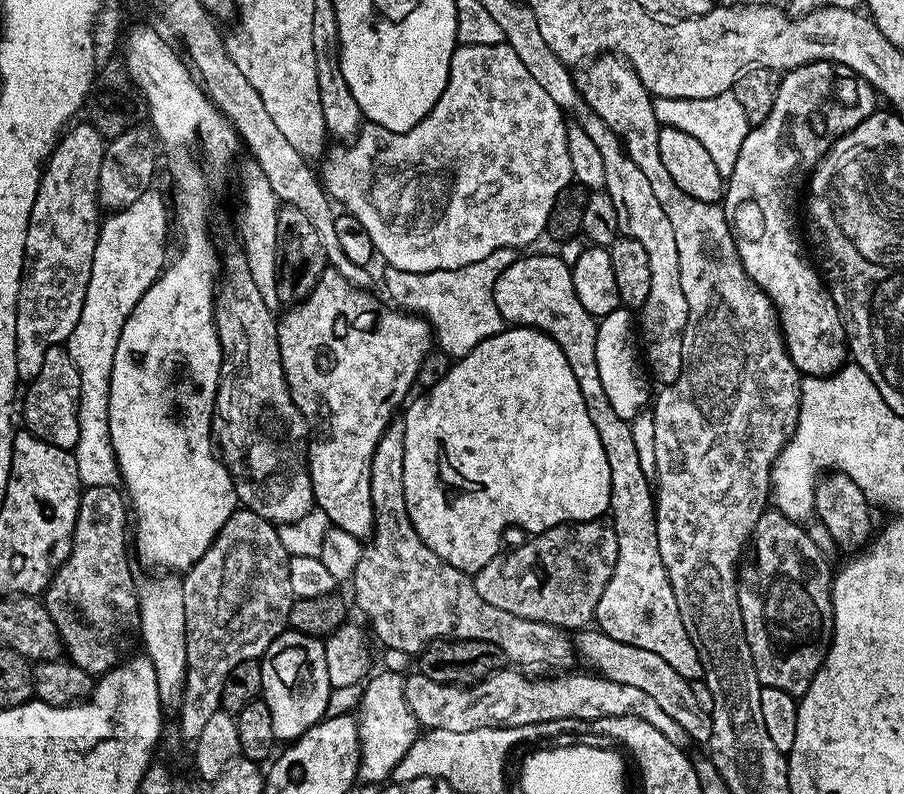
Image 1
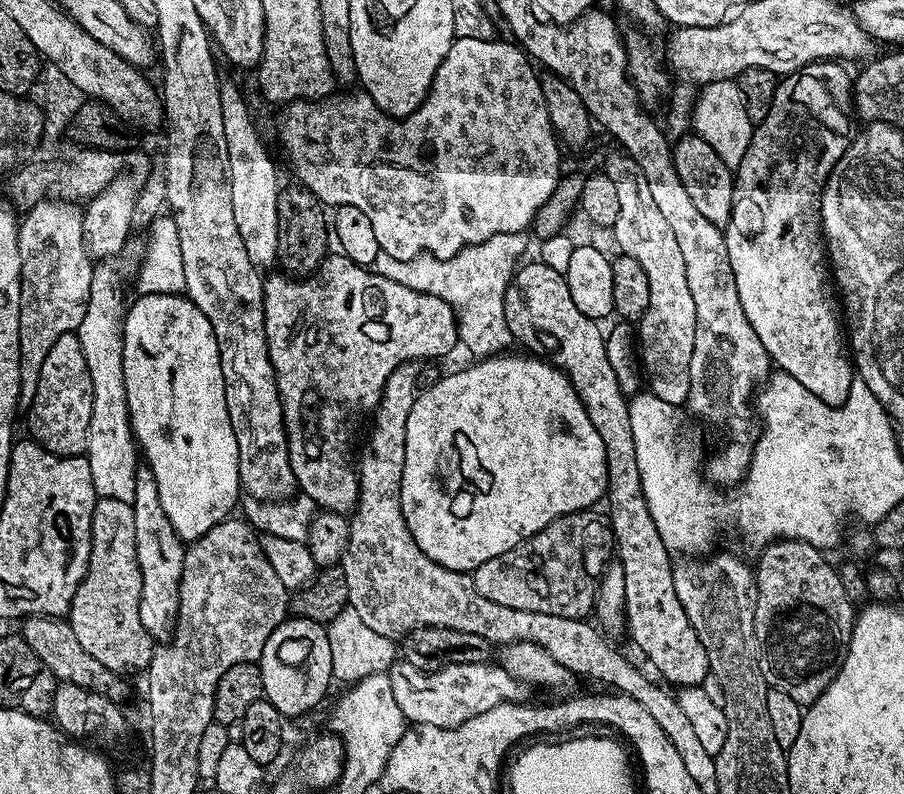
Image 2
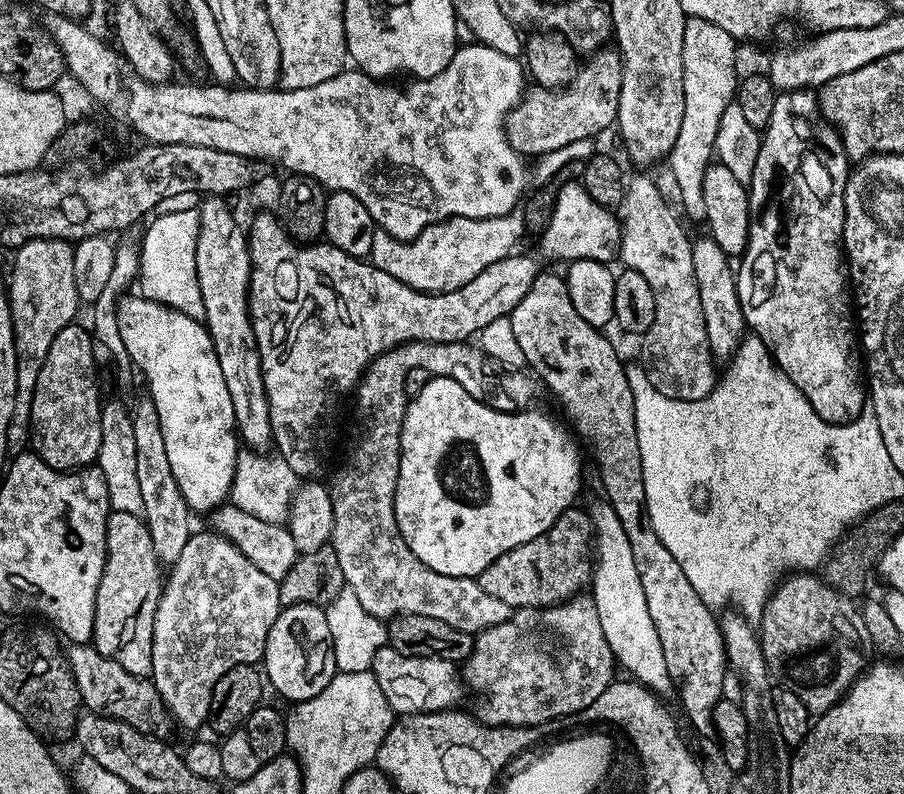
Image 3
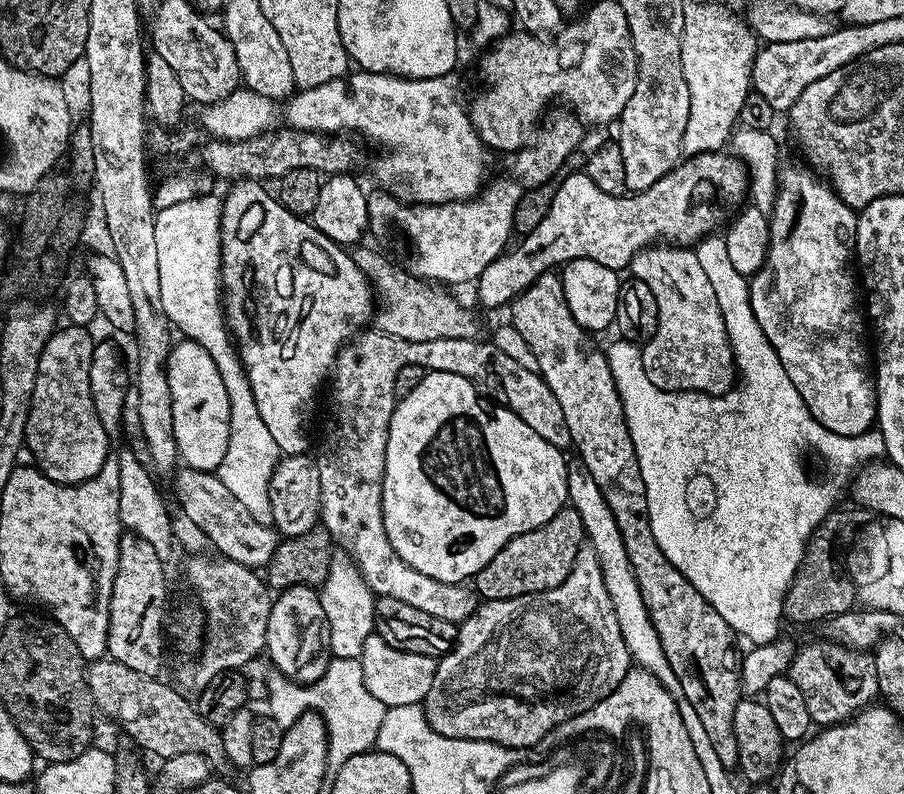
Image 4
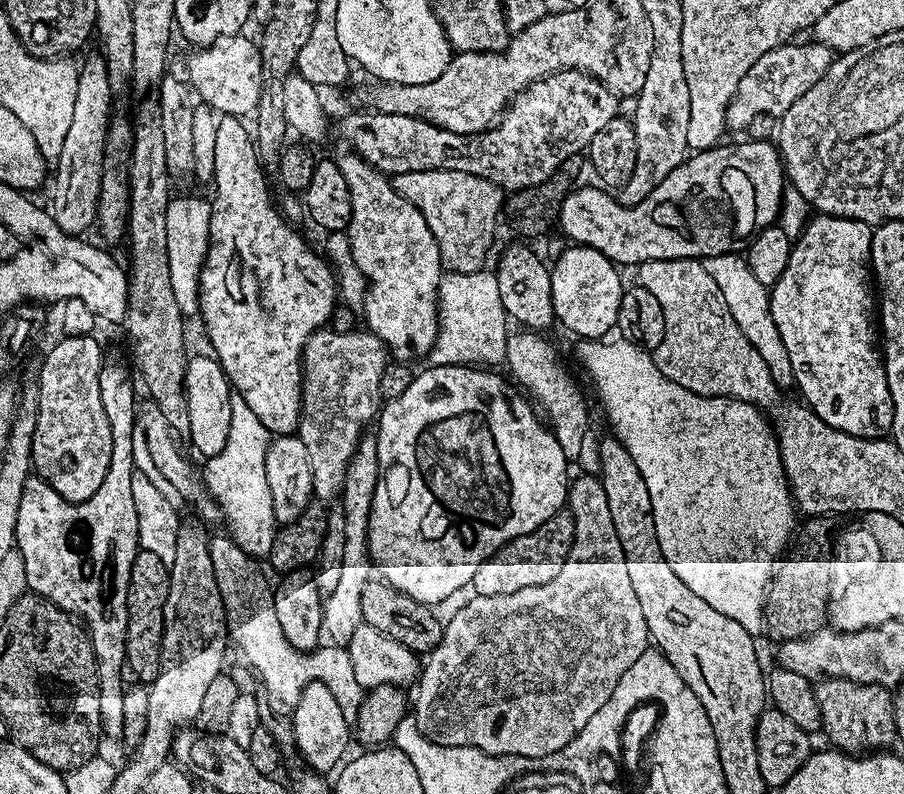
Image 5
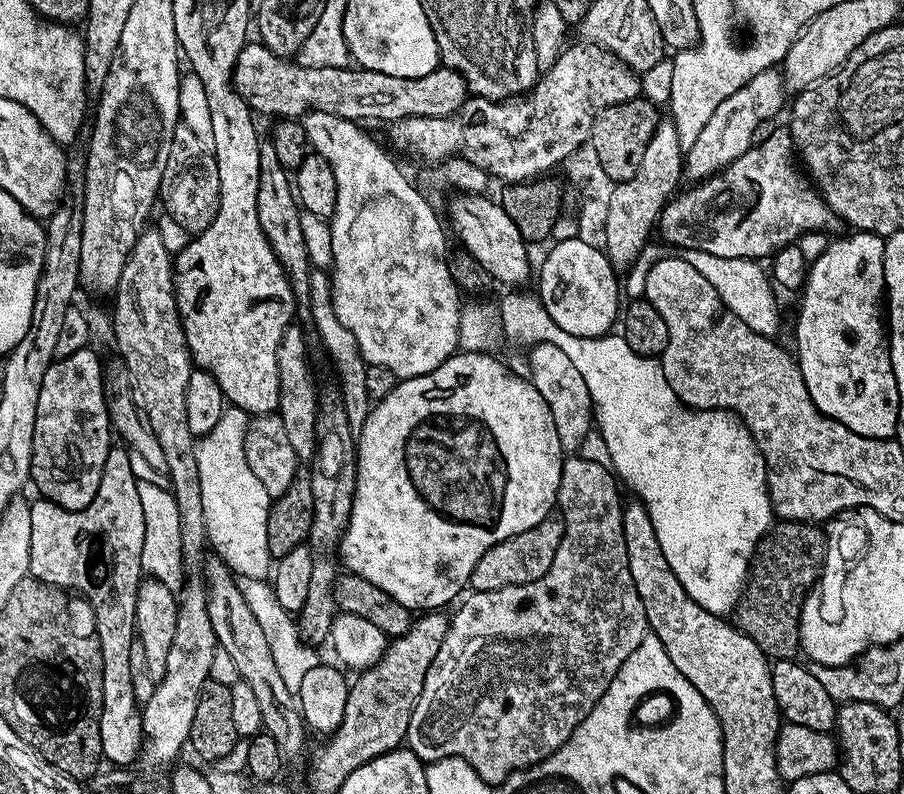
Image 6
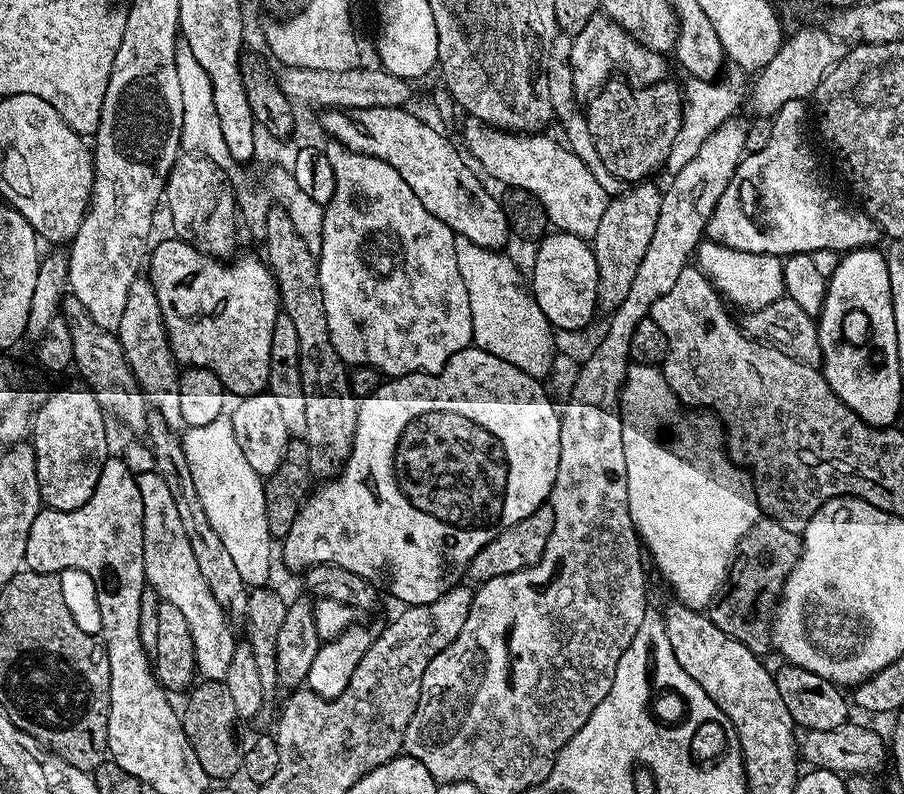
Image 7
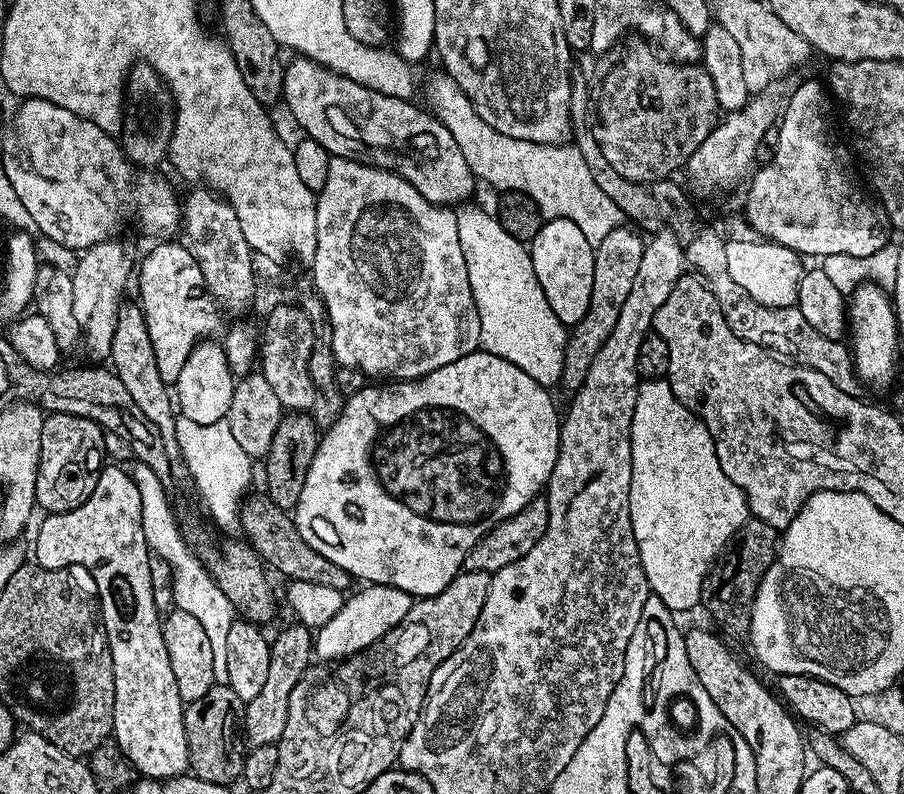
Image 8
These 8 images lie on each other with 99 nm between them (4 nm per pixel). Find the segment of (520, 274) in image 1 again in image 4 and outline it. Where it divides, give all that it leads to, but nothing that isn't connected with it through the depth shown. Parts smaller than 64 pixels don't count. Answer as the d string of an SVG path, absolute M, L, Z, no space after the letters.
M555 271L543 272L521 296L517 296L510 305L512 311L511 327L526 338L526 346L536 359L536 368L540 377L554 390L554 398L562 405L562 415L566 418L566 427L570 430L572 448L580 455L584 468L590 479L596 483L600 496L604 499L604 508L614 514L614 522L618 522L618 530L622 534L622 542L626 546L626 554L630 558L630 566L634 570L634 578L640 587L642 602L646 602L646 610L654 622L654 630L658 630L658 638L662 642L662 650L666 650L666 658L682 686L684 699L694 706L710 743L718 758L729 770L735 769L739 762L739 746L734 732L735 708L742 699L741 669L738 667L735 644L738 643L731 626L690 586L690 582L662 554L658 546L658 538L654 538L654 530L650 530L650 514L646 502L646 486L642 482L642 470L638 470L638 454L634 454L634 442L630 438L630 430L626 426L622 398L618 394L618 386L614 386L614 374L610 374L610 364L603 347L595 344L587 328L578 326L570 314L570 306L566 306L563 279Z

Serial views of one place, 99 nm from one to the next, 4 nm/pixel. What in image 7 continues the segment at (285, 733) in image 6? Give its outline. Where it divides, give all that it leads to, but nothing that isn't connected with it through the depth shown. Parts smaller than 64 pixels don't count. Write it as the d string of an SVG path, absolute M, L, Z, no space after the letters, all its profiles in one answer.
M149 411L147 416L146 438L150 440L152 446L153 469L159 474L169 493L177 506L177 513L181 519L181 525L185 528L186 538L193 547L194 558L197 561L198 570L202 573L202 578L210 586L211 593L214 594L215 601L218 602L225 615L231 623L241 623L247 614L248 606L248 586L242 582L242 577L235 568L234 561L231 560L230 553L226 546L210 526L210 520L206 515L206 510L202 507L202 500L198 496L197 486L194 478L191 477L189 463L186 462L186 454L183 443L179 435L170 428L165 418L158 411Z

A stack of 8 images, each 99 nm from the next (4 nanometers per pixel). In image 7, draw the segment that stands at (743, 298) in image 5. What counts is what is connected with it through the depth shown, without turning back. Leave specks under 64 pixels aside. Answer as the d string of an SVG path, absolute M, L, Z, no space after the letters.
M705 238L696 248L694 260L721 297L729 305L737 304L741 310L765 308L770 306L770 302L784 295L784 266L779 256L750 254L746 250L734 250L730 246L719 244L716 240Z

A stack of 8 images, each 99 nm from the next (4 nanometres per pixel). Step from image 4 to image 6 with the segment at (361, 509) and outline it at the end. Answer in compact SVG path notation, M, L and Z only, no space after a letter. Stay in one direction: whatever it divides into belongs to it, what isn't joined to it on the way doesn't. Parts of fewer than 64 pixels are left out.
M293 322L285 328L280 345L278 346L278 382L280 383L280 406L278 415L282 418L282 426L286 429L286 435L290 446L294 449L297 461L311 461L316 450L316 412L318 403L318 389L316 380L312 377L312 368L308 365L308 348L304 345L304 332Z

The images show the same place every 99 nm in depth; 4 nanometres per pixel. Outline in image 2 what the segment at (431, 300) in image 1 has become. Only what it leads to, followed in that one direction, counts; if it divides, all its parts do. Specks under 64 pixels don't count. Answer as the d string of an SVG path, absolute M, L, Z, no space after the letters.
M527 231L494 234L486 238L486 242L467 244L448 260L427 254L415 256L412 260L399 260L380 251L374 261L374 271L402 286L410 286L410 290L434 294L443 300L449 299L448 288L456 288L456 293L450 296L450 303L456 310L459 343L465 344L473 352L473 357L487 358L513 347L510 326L504 324L504 291L508 289L518 265L525 259L528 240Z

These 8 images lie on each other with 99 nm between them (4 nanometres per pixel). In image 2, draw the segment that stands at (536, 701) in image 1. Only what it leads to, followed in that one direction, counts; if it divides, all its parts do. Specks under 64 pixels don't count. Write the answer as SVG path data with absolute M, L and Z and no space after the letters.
M402 658L397 659L386 675L390 678L390 690L394 690L394 702L402 710L405 721L426 726L453 728L462 726L478 714L486 714L499 704L511 704L525 699L525 685L514 679L499 663L451 664L433 672L410 666Z

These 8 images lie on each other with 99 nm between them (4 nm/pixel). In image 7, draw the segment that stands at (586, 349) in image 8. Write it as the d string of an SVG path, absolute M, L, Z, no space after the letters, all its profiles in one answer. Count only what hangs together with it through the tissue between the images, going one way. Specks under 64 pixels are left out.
M636 182L620 196L609 199L606 214L602 214L598 230L590 237L592 253L598 266L596 307L601 313L616 312L618 306L626 302L626 294L630 294L634 274L638 274L638 266L642 266L642 258L646 255L646 246L650 246L650 238L654 238L661 195L661 189L656 189L652 182Z

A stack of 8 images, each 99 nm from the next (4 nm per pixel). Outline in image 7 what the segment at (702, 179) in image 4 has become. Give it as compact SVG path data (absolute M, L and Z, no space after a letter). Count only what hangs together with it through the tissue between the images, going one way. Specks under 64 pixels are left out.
M791 100L790 102L786 102L786 106L782 106L782 110L778 110L775 116L771 117L774 122L774 134L769 140L764 141L764 148L761 152L747 153L736 167L734 178L730 178L730 186L726 186L722 198L718 198L718 206L714 208L714 214L708 220L706 229L707 239L716 240L719 244L725 244L734 250L746 250L750 254L770 254L771 256L779 256L781 258L787 258L799 252L811 254L818 250L830 250L837 254L843 254L845 252L852 252L856 248L870 248L881 243L879 241L882 240L880 227L868 217L868 213L855 203L852 203L853 205L847 204L826 181L820 180L819 174L816 173L816 156L812 153L811 142L808 141L808 112L810 116L810 108L805 101Z

